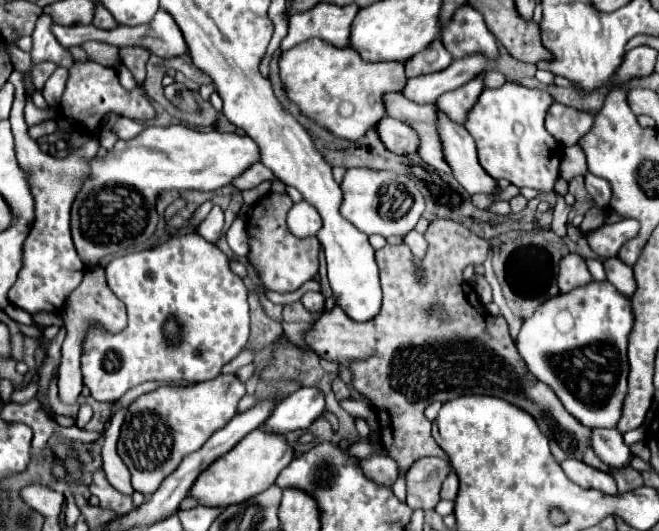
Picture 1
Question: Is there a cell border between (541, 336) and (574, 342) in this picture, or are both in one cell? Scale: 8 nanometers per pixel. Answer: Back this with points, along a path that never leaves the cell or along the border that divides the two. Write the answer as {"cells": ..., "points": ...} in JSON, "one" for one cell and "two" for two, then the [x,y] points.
{"cells":"one","points":[[557,345]]}

